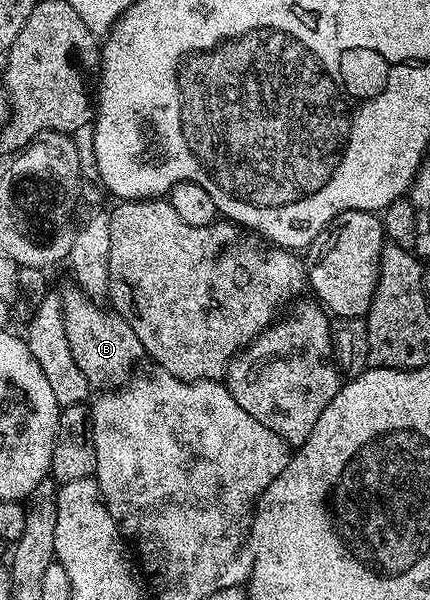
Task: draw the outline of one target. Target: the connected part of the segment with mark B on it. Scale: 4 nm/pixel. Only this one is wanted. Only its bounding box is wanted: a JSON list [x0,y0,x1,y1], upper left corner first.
[61,286,144,392]

